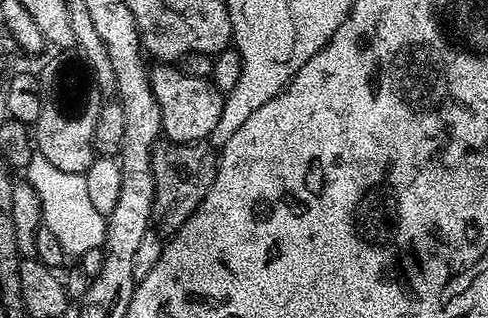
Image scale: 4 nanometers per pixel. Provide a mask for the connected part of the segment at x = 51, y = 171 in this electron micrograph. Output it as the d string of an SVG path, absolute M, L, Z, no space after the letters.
M40 159L30 160L28 188L32 190L41 205L41 219L44 228L59 239L59 247L67 255L80 255L92 249L101 249L105 243L105 217L95 211L87 196L87 183L79 173L63 173Z

